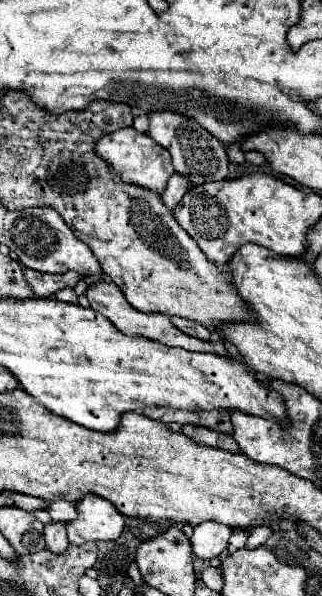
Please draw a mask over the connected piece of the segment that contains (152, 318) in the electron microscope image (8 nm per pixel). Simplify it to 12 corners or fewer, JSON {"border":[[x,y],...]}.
{"border":[[113,282],[85,296],[127,336],[169,347],[229,356],[223,342],[181,334],[165,314],[135,310]]}

